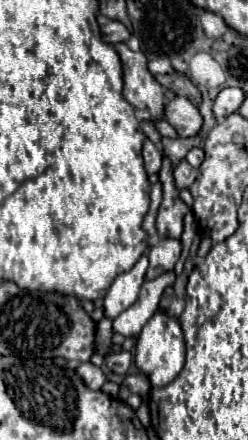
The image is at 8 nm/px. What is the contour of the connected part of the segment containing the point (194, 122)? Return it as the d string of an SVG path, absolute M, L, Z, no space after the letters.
M176 97L166 105L166 121L172 123L180 137L194 137L202 129L202 115L188 97Z

